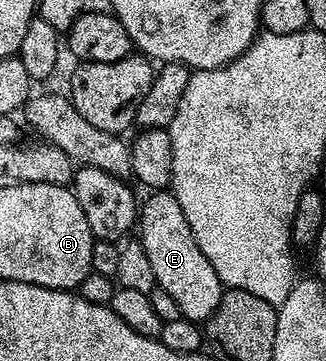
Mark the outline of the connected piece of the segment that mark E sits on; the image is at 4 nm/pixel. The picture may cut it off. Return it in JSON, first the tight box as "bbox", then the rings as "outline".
{"bbox":[139,190,223,322],"outline":[[[153,190],[148,195],[139,208],[139,239],[143,250],[147,250],[157,287],[175,298],[184,319],[204,322],[221,301],[223,285],[219,274],[207,262],[207,254],[199,250],[199,242],[195,242],[195,234],[191,234],[191,226],[187,226],[187,218],[183,218],[183,210],[172,191]]]}

